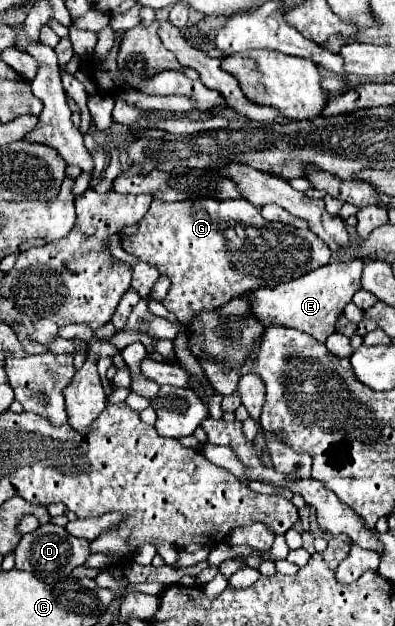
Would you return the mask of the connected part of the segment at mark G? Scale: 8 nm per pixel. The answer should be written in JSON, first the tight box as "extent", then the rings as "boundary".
{"extent":[124,198,332,324],"boundary":[[[196,198],[170,204],[152,200],[150,210],[138,222],[138,232],[130,236],[130,242],[126,242],[124,250],[134,254],[142,262],[156,266],[160,274],[166,274],[170,278],[170,290],[162,300],[162,304],[182,324],[190,324],[196,314],[206,310],[216,310],[248,290],[260,286],[276,286],[280,282],[300,278],[302,274],[328,264],[332,256],[330,248],[310,230],[300,230],[282,222],[268,222],[260,216],[260,210],[244,198],[238,200]]]}

